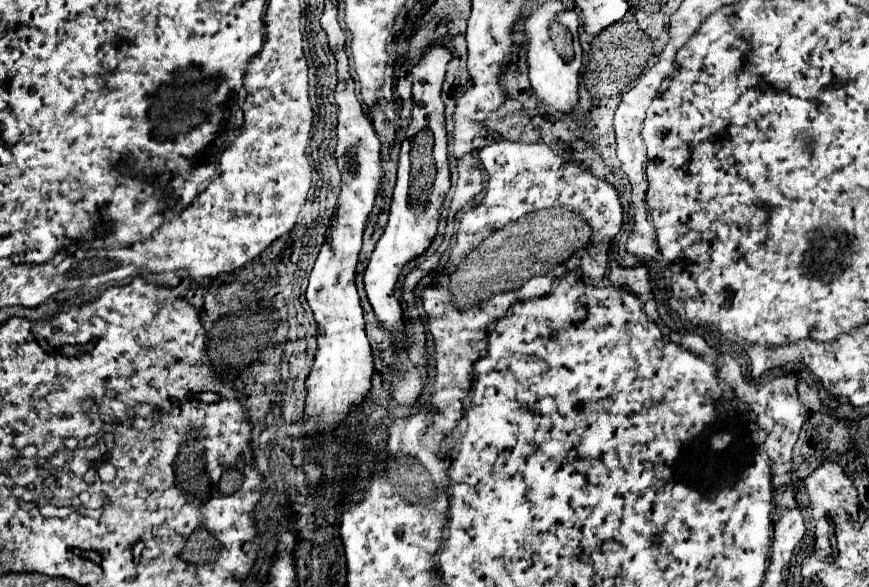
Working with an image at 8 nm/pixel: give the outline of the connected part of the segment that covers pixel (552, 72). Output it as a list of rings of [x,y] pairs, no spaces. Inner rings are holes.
[[[550,1],[550,3],[544,3],[540,9],[536,9],[526,19],[524,31],[528,35],[528,77],[530,77],[534,95],[542,103],[558,109],[560,113],[572,113],[572,109],[578,103],[578,79],[580,79],[580,63],[582,63],[582,49],[578,43],[578,15],[574,11],[566,11],[560,3]],[[554,21],[564,25],[574,35],[574,59],[572,61],[564,61],[554,49],[552,37],[550,37],[550,25]]]

